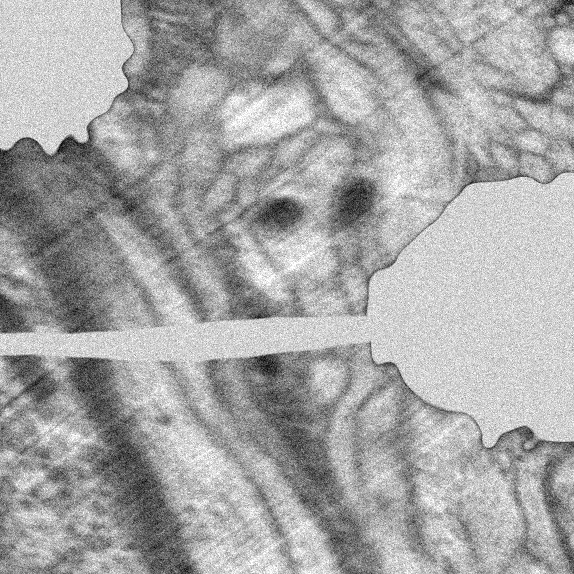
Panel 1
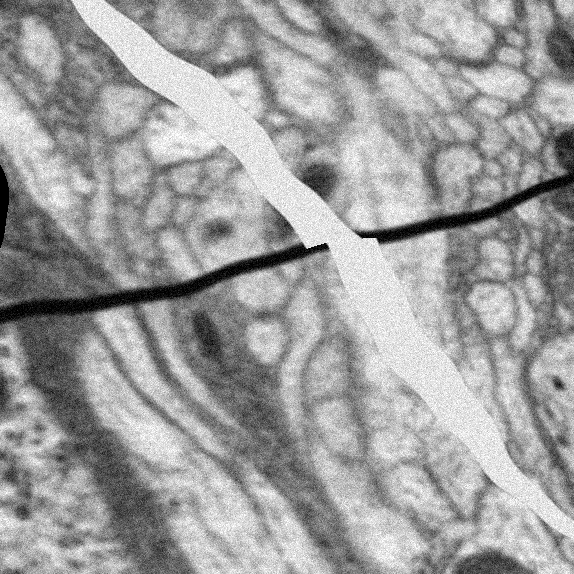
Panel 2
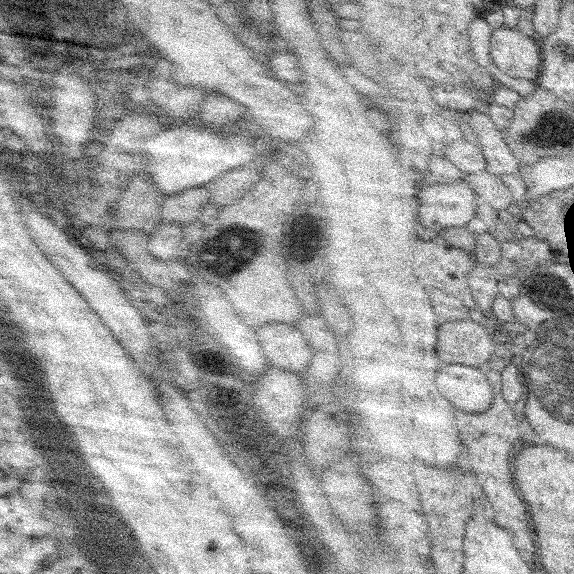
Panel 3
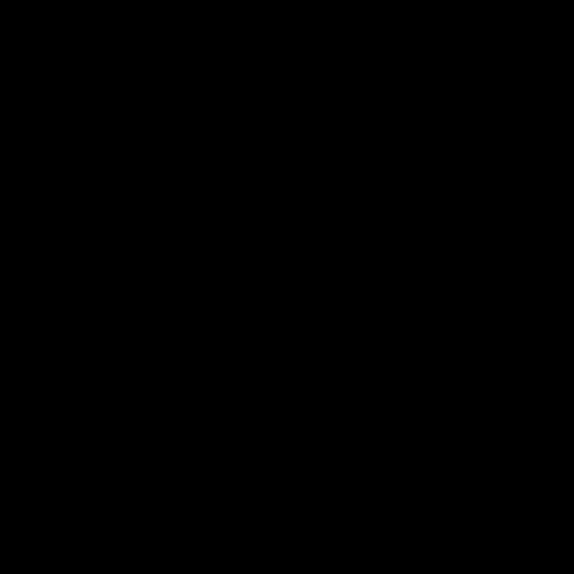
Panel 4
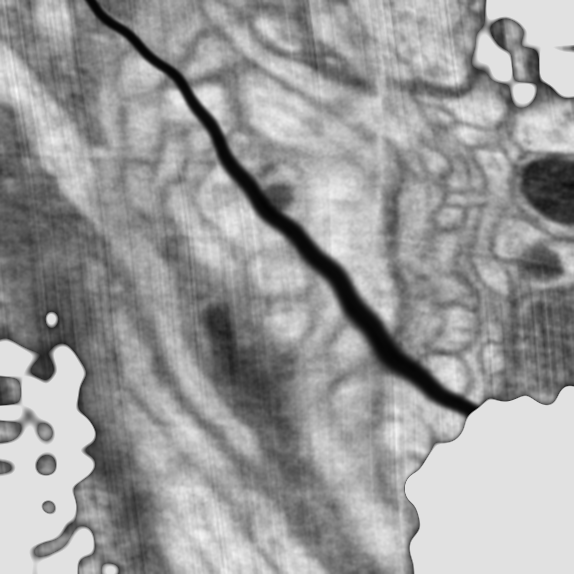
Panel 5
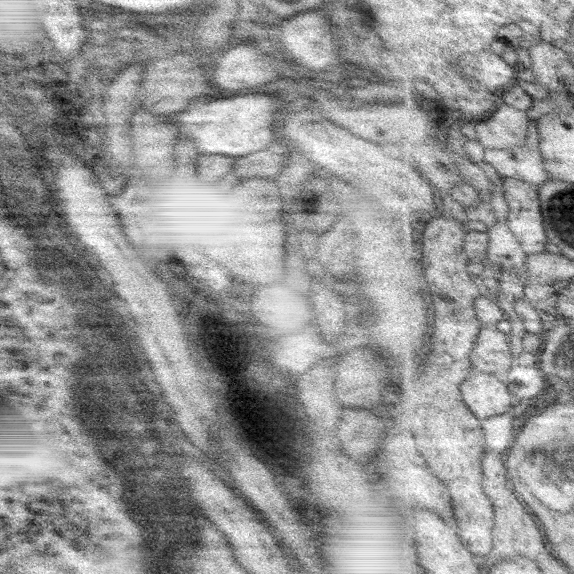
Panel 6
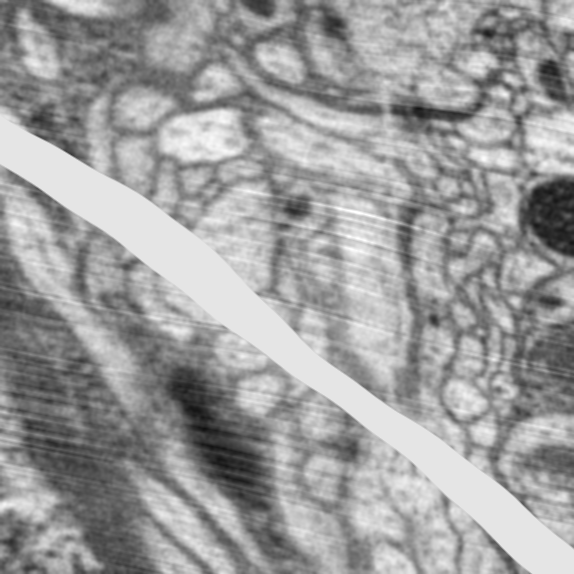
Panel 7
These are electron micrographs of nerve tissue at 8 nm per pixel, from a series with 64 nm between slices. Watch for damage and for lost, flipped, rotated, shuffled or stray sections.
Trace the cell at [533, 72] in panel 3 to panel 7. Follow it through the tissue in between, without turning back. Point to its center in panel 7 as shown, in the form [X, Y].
[477, 60]

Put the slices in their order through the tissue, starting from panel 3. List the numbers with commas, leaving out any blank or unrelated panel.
3, 1, 2, 5, 7, 6

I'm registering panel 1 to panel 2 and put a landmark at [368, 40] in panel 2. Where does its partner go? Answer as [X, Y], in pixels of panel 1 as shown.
[431, 61]

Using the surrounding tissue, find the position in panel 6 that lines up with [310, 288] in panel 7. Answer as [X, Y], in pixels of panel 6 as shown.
[323, 286]

